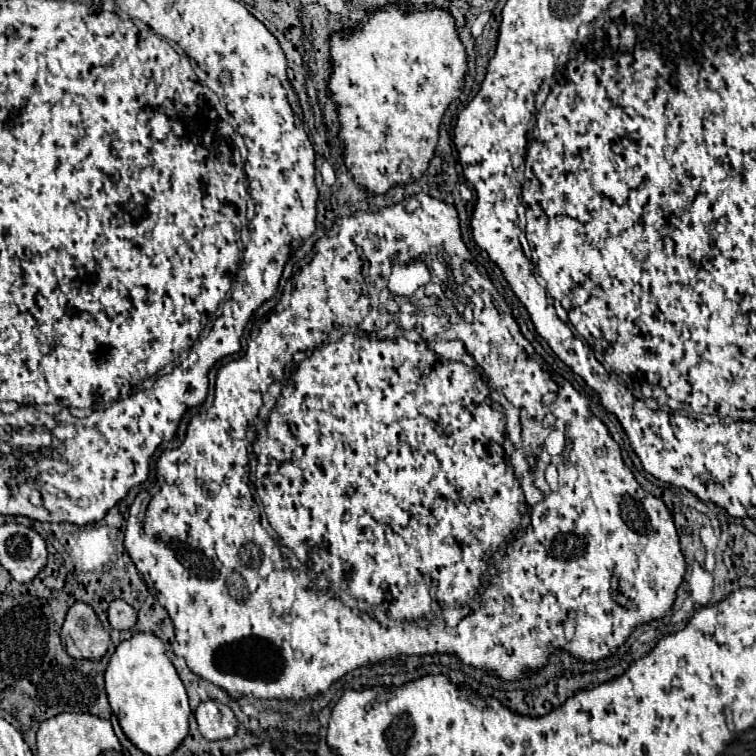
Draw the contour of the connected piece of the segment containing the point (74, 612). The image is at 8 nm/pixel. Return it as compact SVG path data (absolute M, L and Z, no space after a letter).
M75 603L65 617L61 641L73 659L99 661L107 653L111 637L87 603Z

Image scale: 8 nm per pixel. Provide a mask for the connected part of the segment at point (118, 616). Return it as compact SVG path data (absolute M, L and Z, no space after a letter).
M115 599L109 605L109 623L113 629L119 629L119 631L131 629L137 623L137 611L129 603Z

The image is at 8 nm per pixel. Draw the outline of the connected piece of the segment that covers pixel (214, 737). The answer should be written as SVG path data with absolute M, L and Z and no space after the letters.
M205 701L197 707L195 719L199 725L201 735L207 741L219 741L219 739L229 739L237 731L237 717L233 711L219 703L219 701Z

